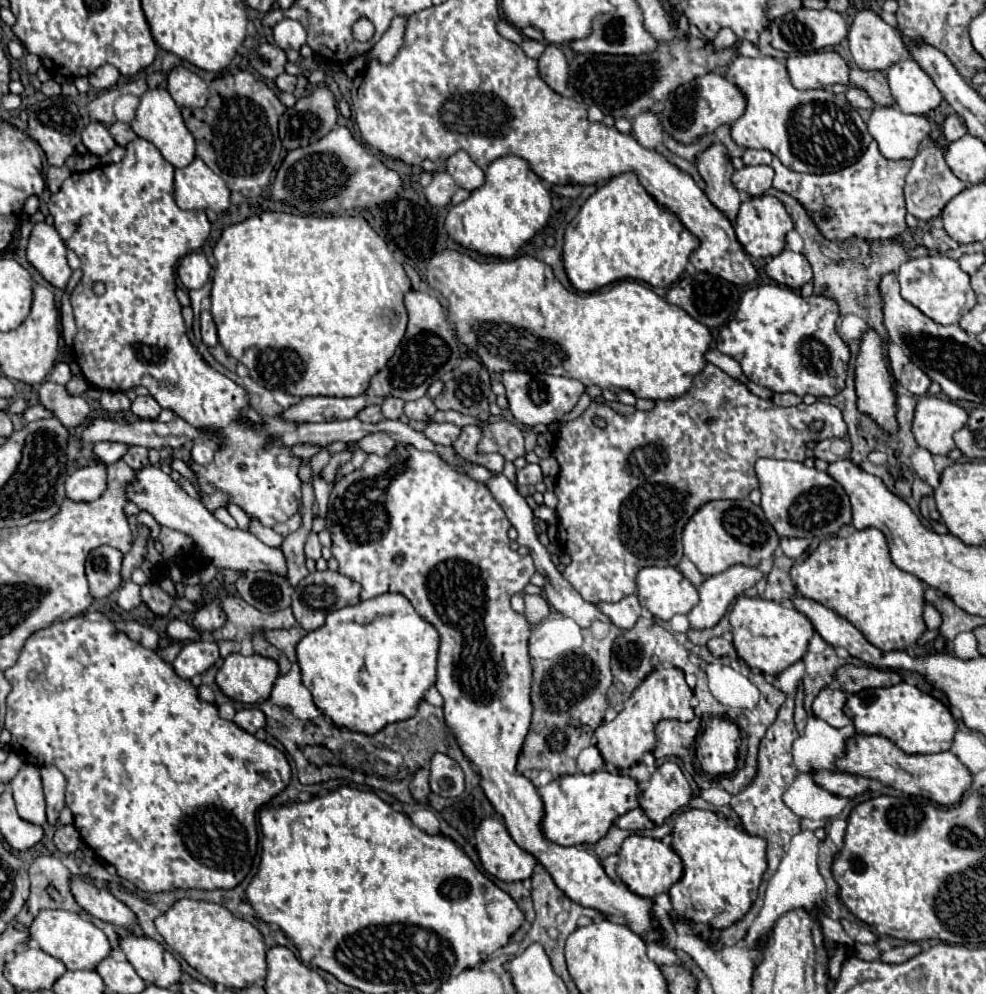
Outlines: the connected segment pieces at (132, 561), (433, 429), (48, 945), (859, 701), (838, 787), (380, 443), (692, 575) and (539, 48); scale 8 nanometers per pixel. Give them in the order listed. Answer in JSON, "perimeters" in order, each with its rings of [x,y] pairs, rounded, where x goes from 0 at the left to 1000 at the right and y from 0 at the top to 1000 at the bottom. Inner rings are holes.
{"perimeters":[[[[146,529],[146,531],[142,533],[140,541],[138,541],[136,547],[134,547],[134,553],[126,559],[124,573],[122,573],[124,581],[132,581],[134,573],[138,573],[138,571],[146,565],[146,559],[148,559],[148,541],[150,541],[150,537],[152,537],[152,533]]],[[[436,427],[430,437],[438,443],[438,445],[444,445],[444,447],[460,447],[462,441],[467,439],[469,431],[467,429],[460,429],[460,427]]],[[[41,915],[30,930],[32,946],[51,962],[61,966],[69,976],[95,976],[112,960],[110,944],[89,924],[69,915]]],[[[918,685],[903,692],[884,692],[862,698],[856,716],[864,722],[870,738],[899,740],[919,759],[949,759],[963,755],[972,732],[961,710]]],[[[830,775],[830,777],[826,777],[826,785],[836,795],[840,795],[848,801],[856,801],[856,803],[866,803],[866,801],[882,795],[880,783],[864,781],[864,779],[856,779],[856,777],[848,777],[848,775],[846,777]]],[[[373,437],[369,439],[363,449],[369,453],[369,455],[377,455],[377,457],[383,457],[383,459],[391,459],[394,455],[398,455],[398,451],[402,451],[402,443],[398,443],[394,437]]],[[[692,561],[692,565],[690,565],[686,571],[688,571],[688,573],[690,573],[690,575],[692,575],[692,577],[694,577],[694,579],[696,579],[704,590],[706,590],[706,592],[708,592],[708,590],[718,581],[718,579],[710,579],[708,571],[706,571],[698,561]]],[[[531,38],[531,42],[527,44],[527,48],[529,48],[538,58],[546,58],[546,56],[552,52],[552,44],[550,44],[550,42],[544,42],[544,40],[538,40],[538,38]]]]}

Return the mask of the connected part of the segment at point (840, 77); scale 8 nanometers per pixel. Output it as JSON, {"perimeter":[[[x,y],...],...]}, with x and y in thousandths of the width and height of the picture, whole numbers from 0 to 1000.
{"perimeter":[[[834,50],[826,54],[799,58],[797,68],[799,68],[803,85],[809,91],[842,89],[846,85],[856,85],[856,87],[862,85],[860,80],[862,68],[858,60],[846,50]]]}

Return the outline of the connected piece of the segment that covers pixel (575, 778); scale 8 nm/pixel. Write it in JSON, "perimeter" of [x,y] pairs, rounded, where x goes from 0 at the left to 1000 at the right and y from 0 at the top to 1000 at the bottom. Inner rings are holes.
{"perimeter":[[[615,775],[602,779],[568,781],[566,785],[548,791],[546,799],[552,807],[552,839],[556,845],[568,851],[604,849],[617,839],[619,831],[629,821],[649,811],[649,795],[645,785],[631,779],[619,779]]]}

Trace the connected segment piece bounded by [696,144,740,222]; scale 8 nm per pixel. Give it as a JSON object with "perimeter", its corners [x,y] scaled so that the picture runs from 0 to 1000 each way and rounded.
{"perimeter":[[[720,145],[712,151],[706,157],[706,169],[716,183],[716,197],[720,203],[732,211],[740,223],[744,223],[751,209],[751,195],[740,183],[744,167],[734,145]]]}

